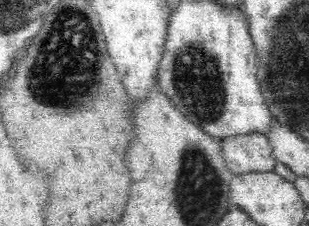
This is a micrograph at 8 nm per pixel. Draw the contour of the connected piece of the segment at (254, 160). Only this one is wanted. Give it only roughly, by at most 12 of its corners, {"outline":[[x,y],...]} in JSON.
{"outline":[[228,135],[221,148],[232,174],[274,170],[267,135]]}

